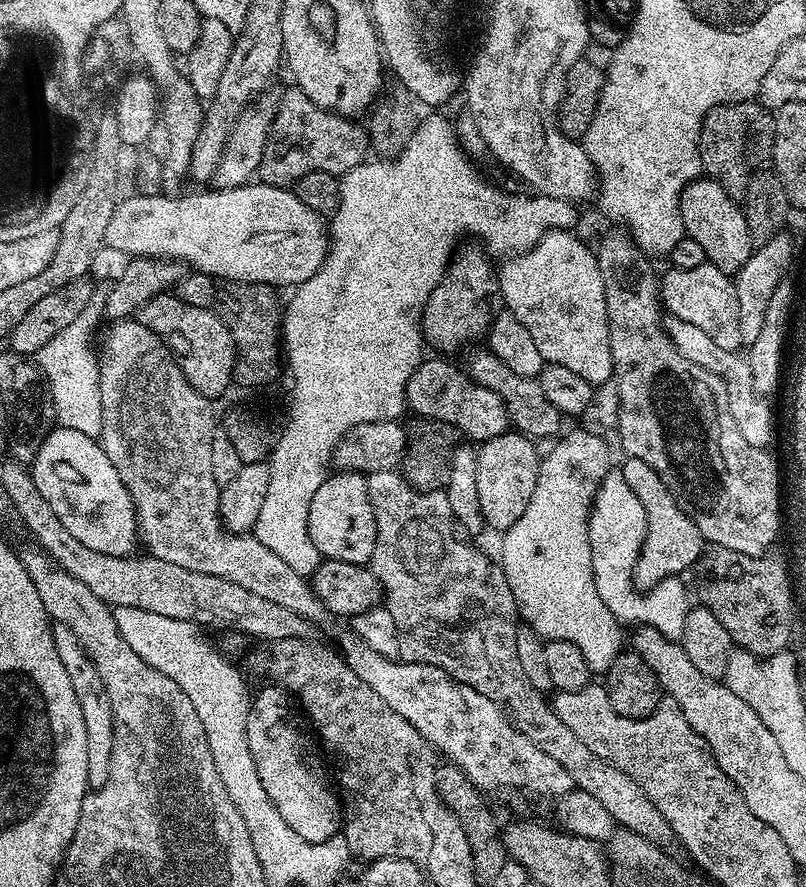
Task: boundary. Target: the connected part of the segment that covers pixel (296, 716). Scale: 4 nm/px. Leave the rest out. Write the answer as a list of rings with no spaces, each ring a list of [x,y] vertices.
[[[279,686],[271,687],[262,689],[257,696],[255,693],[248,709],[246,722],[246,738],[250,742],[250,754],[254,754],[254,766],[258,766],[258,778],[262,778],[262,786],[266,790],[266,795],[270,797],[270,802],[274,802],[274,810],[282,814],[286,826],[290,826],[294,834],[306,838],[306,842],[326,842],[341,831],[341,797],[330,779],[329,769],[328,772],[324,769],[325,757],[322,755],[321,745],[310,731],[305,717],[298,711],[293,697]]]

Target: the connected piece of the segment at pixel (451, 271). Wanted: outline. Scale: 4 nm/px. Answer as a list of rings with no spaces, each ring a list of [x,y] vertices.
[[[483,247],[463,248],[453,255],[442,282],[434,286],[434,294],[430,294],[420,320],[425,341],[431,347],[433,344],[441,348],[444,354],[452,354],[448,352],[456,352],[474,343],[479,336],[480,339],[487,337],[488,329],[500,315],[504,302],[498,268],[495,263],[492,265],[493,257]]]

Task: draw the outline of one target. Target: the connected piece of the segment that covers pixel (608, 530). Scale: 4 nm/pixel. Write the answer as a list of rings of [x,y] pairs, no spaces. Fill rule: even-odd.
[[[620,470],[608,472],[592,499],[592,511],[588,513],[594,586],[602,602],[606,602],[606,606],[617,617],[625,621],[637,620],[637,625],[658,630],[669,638],[678,638],[686,626],[686,614],[690,607],[690,592],[684,589],[683,579],[679,575],[667,577],[643,594],[633,587],[632,571],[642,550],[646,530],[646,511],[642,502],[630,490]]]

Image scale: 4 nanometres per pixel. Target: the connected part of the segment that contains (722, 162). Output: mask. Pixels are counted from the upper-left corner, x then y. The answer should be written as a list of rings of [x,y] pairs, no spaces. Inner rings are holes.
[[[756,100],[711,108],[700,131],[700,162],[707,179],[717,180],[733,200],[743,201],[750,178],[771,157],[775,133],[775,115]]]

